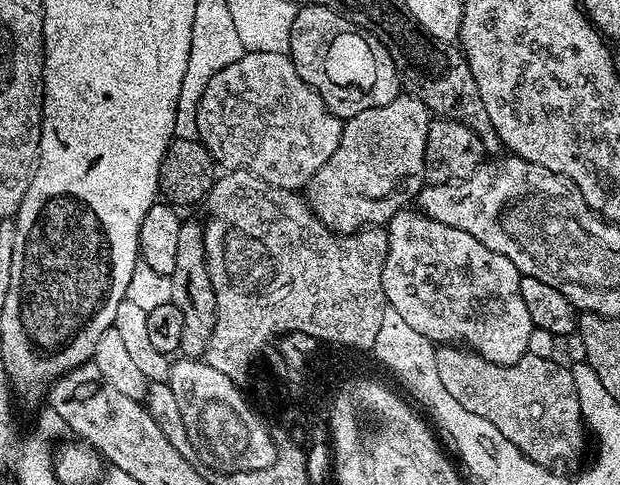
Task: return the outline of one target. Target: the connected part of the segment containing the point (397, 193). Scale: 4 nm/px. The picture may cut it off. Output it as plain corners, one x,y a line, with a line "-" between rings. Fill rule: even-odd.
402,93
390,103
366,106
366,111
353,115
344,124
341,144
320,168
324,184
328,184
327,206
323,218
333,231
352,235
364,228
388,224
393,216
406,210
408,199
416,200
427,183
427,152
429,150
429,125
431,107
416,94

